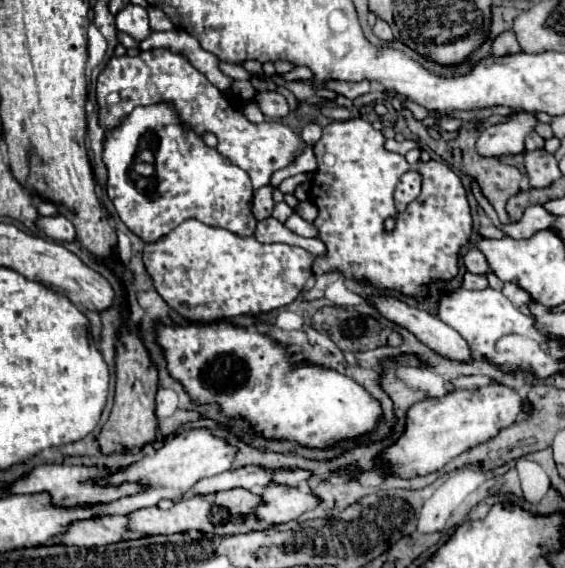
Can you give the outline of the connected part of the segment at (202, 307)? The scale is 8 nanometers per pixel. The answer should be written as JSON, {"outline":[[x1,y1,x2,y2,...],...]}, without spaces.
{"outline":[[196,219,184,221,164,239,144,247,144,265,156,291,178,315,190,321,232,319,286,307,312,275,312,261,314,255,302,247,258,243,254,237,238,237]]}

